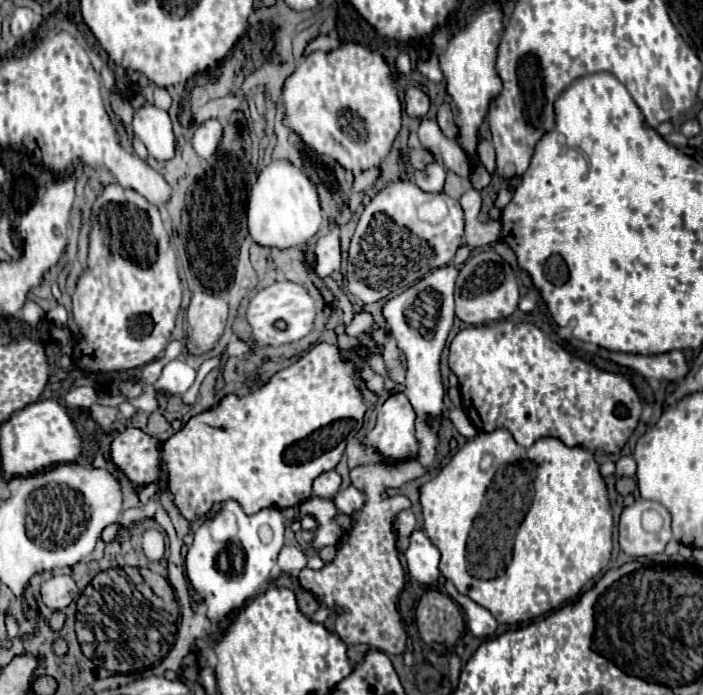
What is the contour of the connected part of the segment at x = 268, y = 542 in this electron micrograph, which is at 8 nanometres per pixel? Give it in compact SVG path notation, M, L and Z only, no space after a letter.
M225 501L219 513L195 531L195 541L185 557L185 573L193 589L203 597L211 621L223 621L233 609L265 589L283 547L283 533L285 517L279 509L263 509L255 515L245 515L237 501Z

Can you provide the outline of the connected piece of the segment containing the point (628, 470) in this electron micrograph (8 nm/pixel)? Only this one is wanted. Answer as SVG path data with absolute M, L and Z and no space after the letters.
M629 455L629 457L621 457L621 459L617 461L615 477L623 477L623 475L633 477L633 475L635 475L635 471L637 471L637 463L635 463L635 459L633 459L631 455Z

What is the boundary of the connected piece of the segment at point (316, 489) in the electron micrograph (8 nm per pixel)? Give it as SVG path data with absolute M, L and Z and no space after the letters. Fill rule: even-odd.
M337 471L323 473L313 483L313 493L319 497L335 497L341 487L341 475Z

